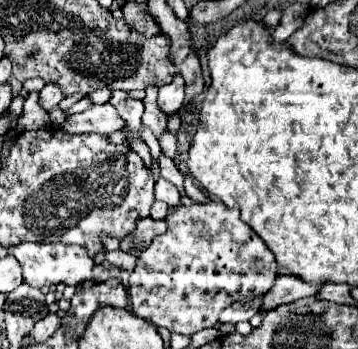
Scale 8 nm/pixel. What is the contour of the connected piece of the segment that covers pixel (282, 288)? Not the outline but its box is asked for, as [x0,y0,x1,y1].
[260,276,322,312]

